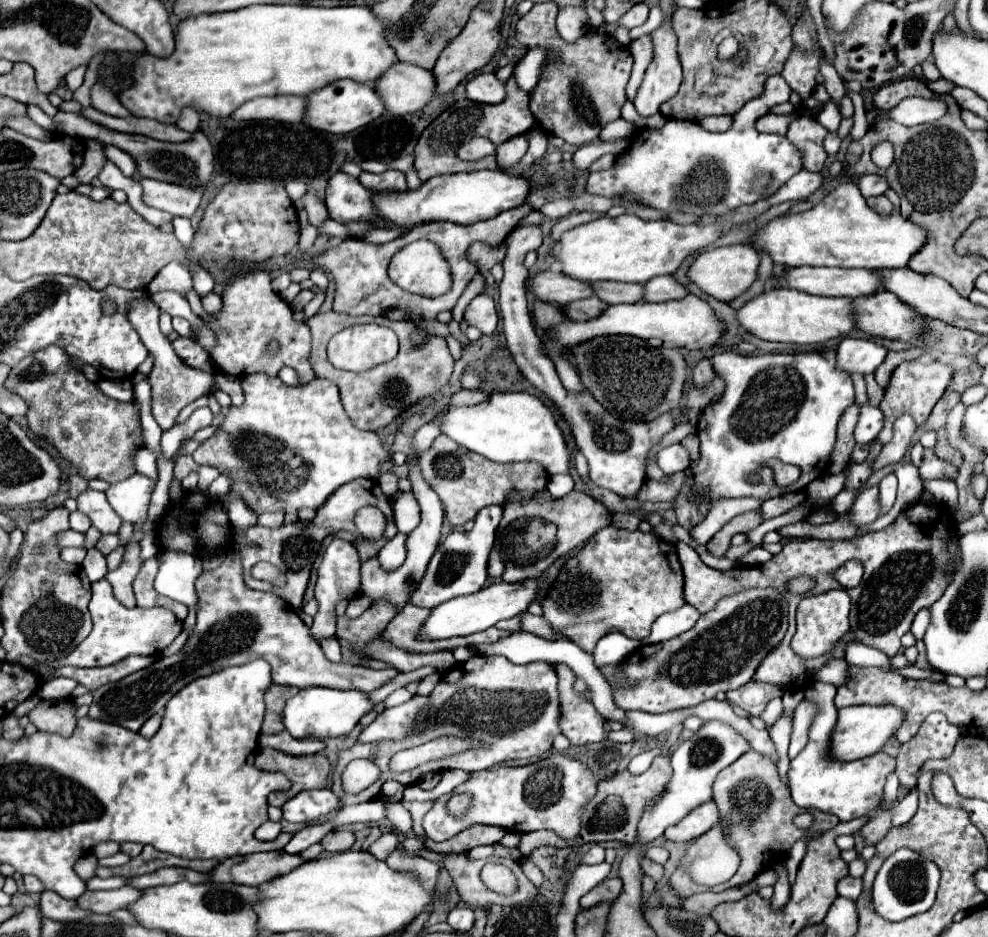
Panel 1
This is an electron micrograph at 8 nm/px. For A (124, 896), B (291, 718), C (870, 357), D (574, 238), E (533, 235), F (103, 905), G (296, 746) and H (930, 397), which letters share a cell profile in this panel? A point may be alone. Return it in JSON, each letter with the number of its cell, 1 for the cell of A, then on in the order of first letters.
{"A":1,"B":2,"C":3,"D":4,"E":5,"F":1,"G":6,"H":7}

